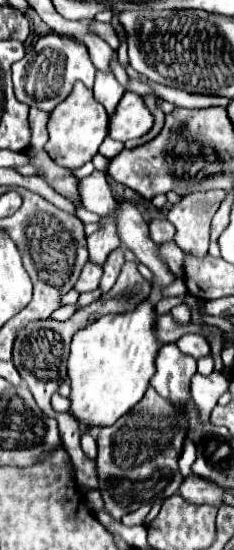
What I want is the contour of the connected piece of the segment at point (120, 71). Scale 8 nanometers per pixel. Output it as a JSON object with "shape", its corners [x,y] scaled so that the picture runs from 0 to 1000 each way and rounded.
{"shape":[[[491,96],[491,100],[483,102],[483,107],[474,109],[474,125],[487,138],[496,138],[496,144],[504,145],[504,149],[530,158],[538,165],[551,140],[534,125],[509,115],[500,96]]]}

